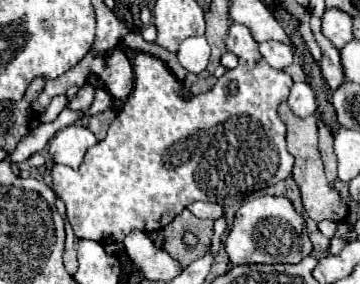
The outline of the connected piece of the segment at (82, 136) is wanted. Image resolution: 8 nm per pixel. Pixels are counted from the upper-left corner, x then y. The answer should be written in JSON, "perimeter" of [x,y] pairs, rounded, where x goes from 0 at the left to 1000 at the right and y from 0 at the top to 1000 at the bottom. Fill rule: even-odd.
{"perimeter":[[[192,440],[175,461],[153,468],[153,482],[131,511],[131,532],[153,574],[175,574],[214,595],[231,567],[236,532],[264,504],[269,489],[247,454],[236,454],[231,440]]]}

